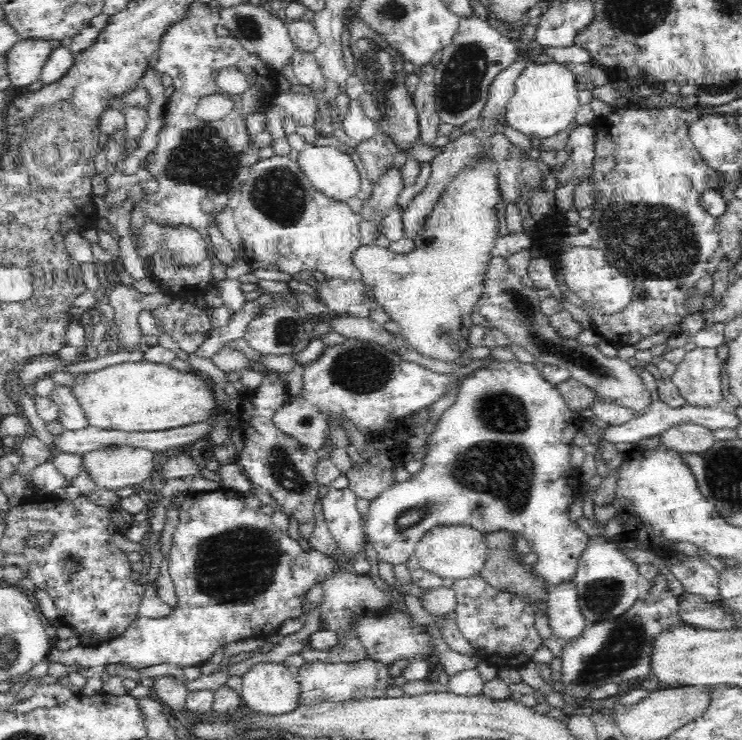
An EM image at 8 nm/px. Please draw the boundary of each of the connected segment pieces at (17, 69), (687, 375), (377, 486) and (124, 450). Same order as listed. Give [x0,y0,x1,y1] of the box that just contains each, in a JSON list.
[[8,40,53,87],[671,348,723,410],[347,464,395,501],[82,446,157,490]]

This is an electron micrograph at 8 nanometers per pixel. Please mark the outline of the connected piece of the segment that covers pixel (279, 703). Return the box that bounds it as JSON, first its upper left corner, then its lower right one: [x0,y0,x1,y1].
[242,662,300,717]

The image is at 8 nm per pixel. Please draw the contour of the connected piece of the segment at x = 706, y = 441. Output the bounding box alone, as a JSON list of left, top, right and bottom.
[659,422,712,452]

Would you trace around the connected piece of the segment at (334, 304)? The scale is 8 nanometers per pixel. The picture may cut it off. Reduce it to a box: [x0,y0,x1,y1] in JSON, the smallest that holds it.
[314,278,367,313]

